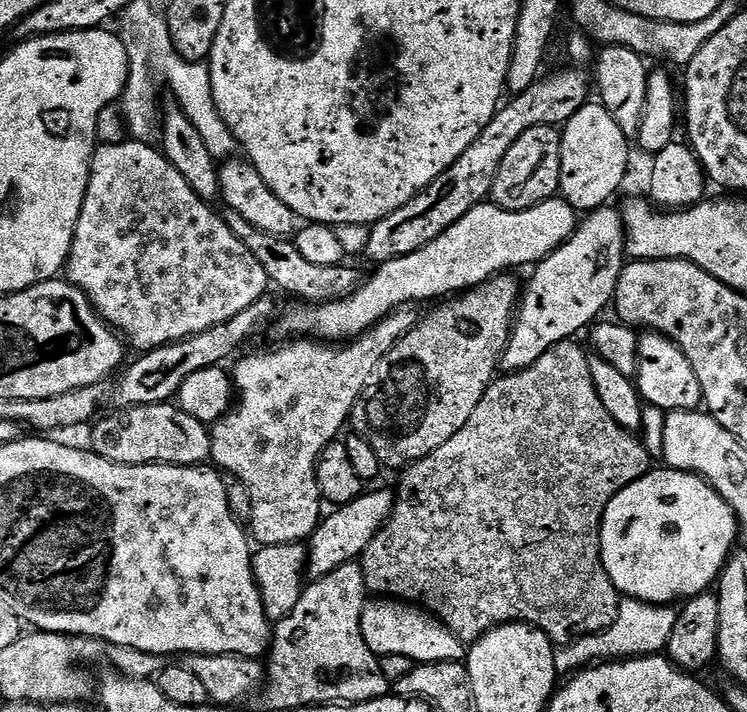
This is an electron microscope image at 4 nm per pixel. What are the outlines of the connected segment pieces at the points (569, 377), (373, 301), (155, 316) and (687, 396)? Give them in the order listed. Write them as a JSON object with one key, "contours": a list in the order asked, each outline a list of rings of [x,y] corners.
{"contours":[[[[563,340],[561,344],[556,344],[550,350],[546,350],[546,354],[542,354],[542,358],[538,358],[538,362],[531,364],[529,368],[522,369],[521,372],[510,372],[501,375],[499,378],[493,379],[492,385],[486,390],[486,394],[482,398],[482,402],[478,402],[474,414],[470,414],[470,418],[466,422],[466,426],[462,426],[462,430],[458,430],[458,434],[454,434],[454,438],[450,438],[450,442],[446,442],[446,446],[438,446],[438,450],[434,450],[426,458],[414,460],[407,465],[399,473],[400,488],[398,487],[398,499],[392,508],[392,516],[384,523],[384,528],[372,539],[370,546],[366,546],[363,556],[360,557],[358,563],[364,571],[364,587],[369,593],[375,594],[380,598],[395,598],[405,602],[411,602],[429,612],[436,617],[437,620],[443,622],[459,640],[471,642],[477,640],[479,636],[484,635],[490,628],[496,628],[499,624],[511,624],[519,622],[522,624],[531,624],[533,628],[542,629],[553,642],[553,645],[559,646],[569,644],[572,640],[577,640],[580,636],[589,636],[595,632],[606,630],[610,626],[610,622],[614,622],[614,618],[620,609],[621,595],[614,586],[614,582],[610,582],[610,574],[606,574],[604,563],[600,557],[600,527],[602,526],[602,518],[606,506],[610,506],[610,502],[616,495],[626,486],[630,486],[630,482],[634,482],[638,478],[642,478],[650,470],[648,464],[648,452],[640,445],[640,436],[628,432],[622,426],[618,426],[618,422],[614,422],[614,418],[610,418],[610,414],[606,414],[606,406],[602,406],[602,402],[598,399],[598,390],[594,390],[594,378],[590,378],[590,359],[589,353],[576,345],[572,340]]],[[[553,198],[542,202],[538,206],[530,206],[526,210],[518,210],[517,212],[511,212],[505,208],[499,208],[497,204],[491,202],[485,202],[474,206],[468,211],[465,216],[458,218],[458,222],[454,222],[454,226],[450,226],[442,234],[438,234],[438,238],[434,238],[434,242],[430,242],[426,246],[422,246],[422,250],[414,250],[414,254],[406,254],[405,256],[399,256],[393,260],[388,260],[385,264],[379,265],[375,270],[376,273],[372,277],[365,279],[361,283],[360,287],[352,292],[351,295],[347,296],[342,300],[327,300],[324,304],[317,304],[313,306],[308,302],[296,302],[293,303],[293,308],[289,310],[288,313],[281,315],[279,319],[275,321],[274,328],[284,335],[284,338],[317,338],[320,340],[327,340],[330,342],[347,342],[349,340],[354,340],[356,337],[363,334],[363,332],[369,332],[374,325],[376,325],[379,320],[385,320],[391,312],[395,312],[396,309],[405,306],[415,305],[415,300],[436,300],[439,301],[441,298],[451,297],[453,294],[463,294],[468,291],[469,288],[476,288],[480,284],[485,284],[486,281],[491,280],[494,276],[499,276],[501,274],[507,273],[509,270],[516,270],[512,268],[524,268],[527,269],[529,266],[535,266],[540,263],[541,260],[545,260],[550,253],[554,250],[558,250],[564,243],[571,238],[572,233],[576,231],[578,227],[578,213],[567,200],[563,198]]],[[[124,138],[121,144],[101,143],[97,147],[95,154],[92,155],[86,198],[82,202],[82,214],[78,214],[78,226],[74,230],[74,242],[70,246],[66,265],[68,283],[82,290],[97,314],[108,323],[108,327],[123,337],[129,349],[137,348],[135,351],[140,354],[185,340],[194,334],[202,334],[222,322],[230,322],[234,314],[242,314],[246,306],[254,306],[254,302],[258,302],[258,298],[265,296],[270,288],[266,270],[262,270],[262,262],[258,262],[258,258],[254,258],[254,254],[246,250],[246,245],[238,238],[238,234],[234,234],[234,230],[230,230],[223,215],[216,213],[215,216],[212,213],[213,205],[209,201],[198,198],[198,194],[190,190],[190,182],[186,182],[186,178],[182,178],[182,174],[178,174],[178,170],[170,166],[163,151],[155,147],[152,149],[150,145],[151,143],[148,142]]],[[[645,331],[638,342],[640,365],[634,383],[640,389],[640,398],[645,405],[661,408],[661,413],[690,412],[701,407],[704,395],[698,386],[698,374],[690,366],[690,358],[668,336],[660,332]]]]}

